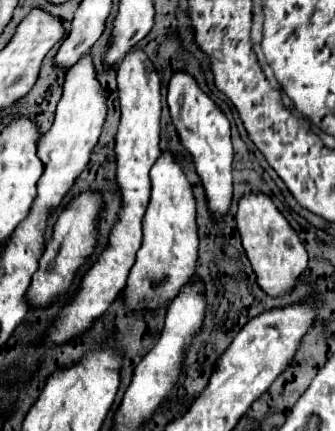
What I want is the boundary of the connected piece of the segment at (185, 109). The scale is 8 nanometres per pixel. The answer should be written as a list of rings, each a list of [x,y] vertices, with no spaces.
[[[176,71],[168,83],[168,107],[172,121],[178,129],[180,141],[192,155],[196,171],[202,179],[208,207],[216,215],[228,211],[232,199],[232,141],[230,141],[230,121],[224,111],[200,89],[194,75],[186,71]]]

